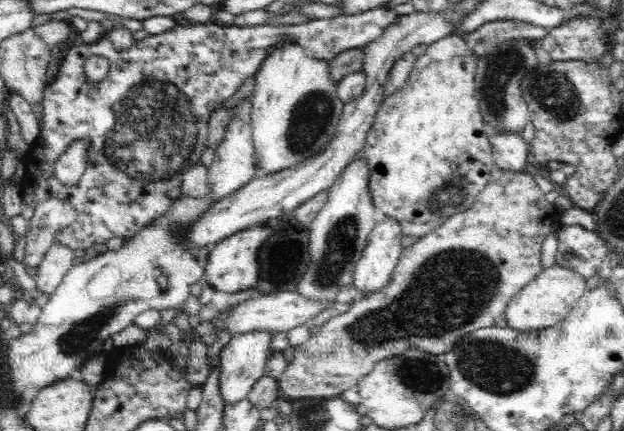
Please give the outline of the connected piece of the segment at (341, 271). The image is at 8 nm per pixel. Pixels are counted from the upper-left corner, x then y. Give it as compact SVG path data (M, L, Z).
M363 152L350 161L327 190L328 201L310 224L310 263L295 292L319 302L335 302L337 292L353 283L353 271L375 227L375 207L369 189L369 166Z

